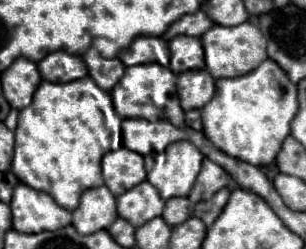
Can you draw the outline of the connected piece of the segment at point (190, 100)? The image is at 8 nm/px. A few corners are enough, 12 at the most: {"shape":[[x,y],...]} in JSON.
{"shape":[[205,69],[177,76],[183,111],[201,109],[215,93]]}

